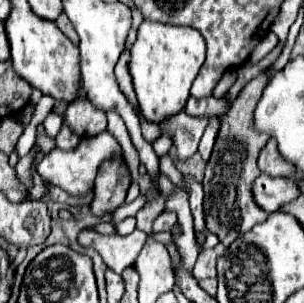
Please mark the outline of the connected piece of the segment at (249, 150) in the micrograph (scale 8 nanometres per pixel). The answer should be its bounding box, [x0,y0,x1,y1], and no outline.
[204,69,270,247]

